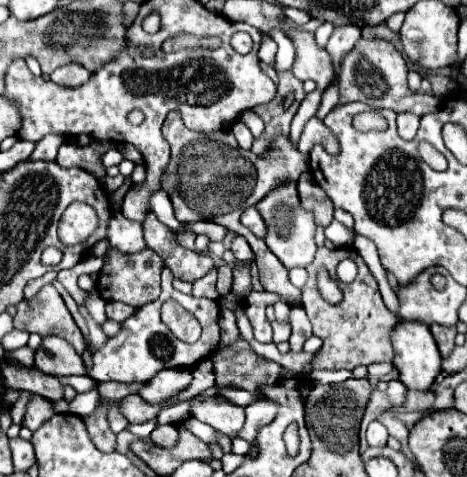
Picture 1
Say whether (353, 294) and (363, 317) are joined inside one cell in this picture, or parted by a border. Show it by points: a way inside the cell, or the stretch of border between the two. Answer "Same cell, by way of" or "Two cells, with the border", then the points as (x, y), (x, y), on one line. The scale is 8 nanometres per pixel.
Same cell, by way of (359, 306)

